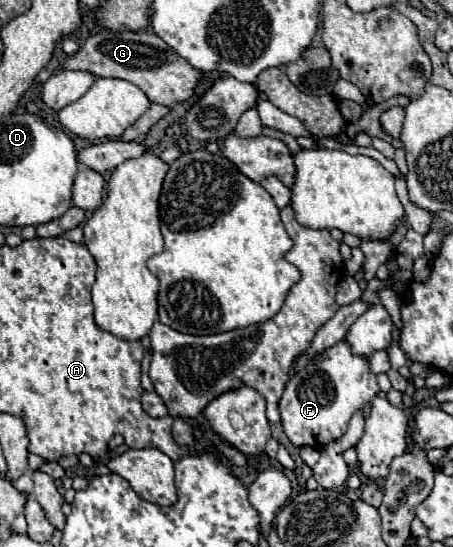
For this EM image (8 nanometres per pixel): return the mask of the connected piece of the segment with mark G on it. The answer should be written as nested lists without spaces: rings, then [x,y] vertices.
[[[102,31],[92,35],[78,53],[66,57],[60,63],[60,69],[70,71],[88,71],[96,77],[118,77],[140,87],[150,101],[172,107],[174,103],[186,101],[192,97],[194,87],[200,79],[200,71],[188,65],[186,59],[178,57],[160,37],[144,31]]]

